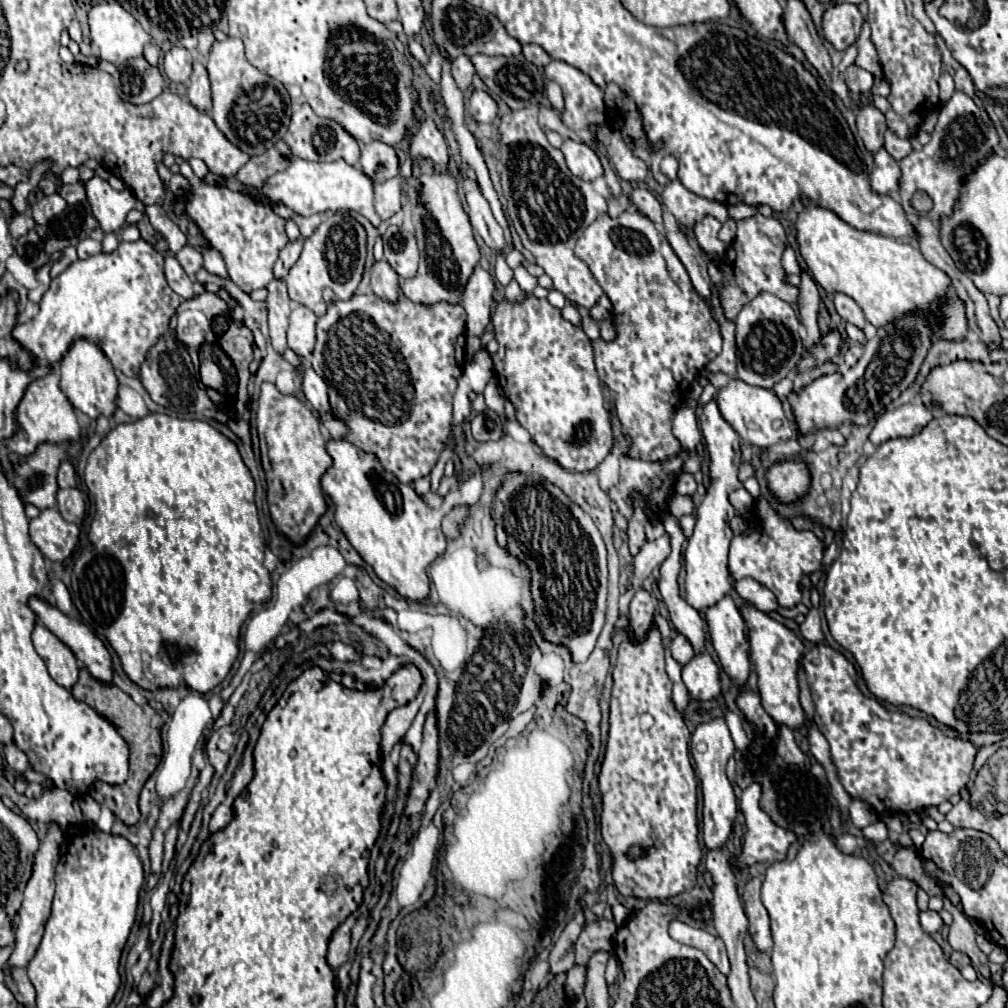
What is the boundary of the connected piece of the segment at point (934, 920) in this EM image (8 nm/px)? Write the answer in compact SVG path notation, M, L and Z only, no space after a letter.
M925 910L925 912L921 912L921 926L923 926L925 932L933 934L933 932L939 932L943 928L943 920L941 920L941 916L937 912Z

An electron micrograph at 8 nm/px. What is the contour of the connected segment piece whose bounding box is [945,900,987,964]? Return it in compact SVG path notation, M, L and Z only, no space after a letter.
M945 900L945 910L949 910L953 916L953 924L949 926L949 944L953 946L953 950L965 952L971 958L971 962L977 960L977 964L983 962L983 958L987 960L987 956L975 944L975 930L970 919L949 900Z

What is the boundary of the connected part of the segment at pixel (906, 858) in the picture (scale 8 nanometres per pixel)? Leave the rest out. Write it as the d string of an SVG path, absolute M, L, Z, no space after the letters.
M901 846L897 848L895 852L895 858L893 858L893 864L895 872L901 876L901 878L909 878L913 880L917 886L921 886L929 896L935 896L935 894L941 894L941 886L929 878L923 868L921 868L921 860L917 860L917 850L913 846Z

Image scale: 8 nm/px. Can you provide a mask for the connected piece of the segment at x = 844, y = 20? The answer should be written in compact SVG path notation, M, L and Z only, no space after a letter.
M833 4L823 14L823 34L837 50L845 50L855 44L863 22L865 20L857 4Z

